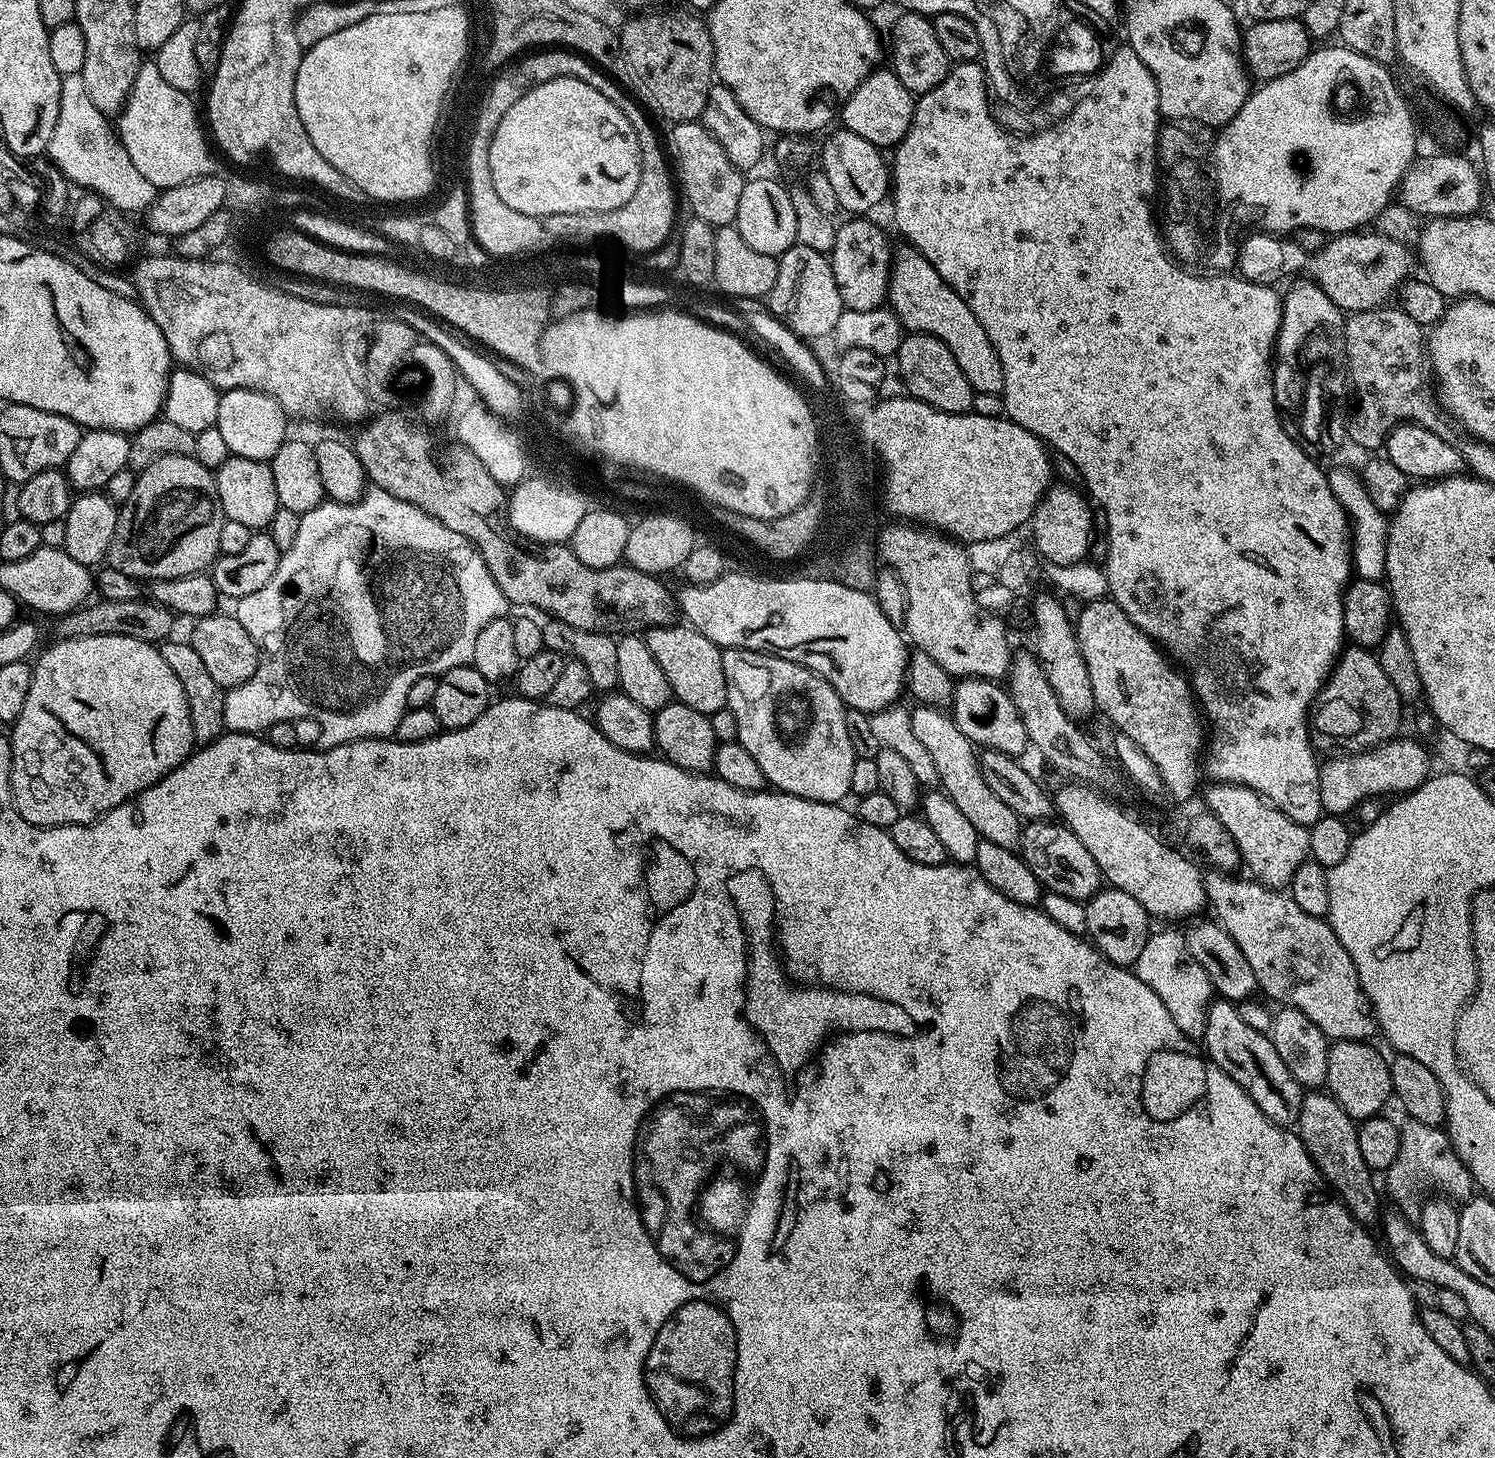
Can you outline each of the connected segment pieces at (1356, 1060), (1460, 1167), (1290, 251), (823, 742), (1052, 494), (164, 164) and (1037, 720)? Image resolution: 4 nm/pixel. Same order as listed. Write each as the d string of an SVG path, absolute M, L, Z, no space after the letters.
M1337 1040L1328 1049L1326 1091L1355 1122L1379 1117L1388 1099L1393 1099L1389 1061L1371 1043L1362 1040Z
M1408 1118L1399 1125L1399 1152L1389 1170L1383 1175L1386 1184L1384 1192L1395 1203L1397 1209L1415 1209L1424 1198L1424 1188L1428 1182L1438 1182L1444 1187L1443 1192L1450 1200L1465 1204L1475 1195L1476 1187L1472 1175L1457 1156L1449 1136L1441 1127L1424 1124Z
M1377 232L1341 233L1329 239L1323 247L1308 252L1296 245L1293 239L1282 238L1279 242L1280 264L1274 270L1264 272L1264 280L1276 280L1285 274L1289 276L1306 273L1316 284L1322 286L1327 297L1345 313L1365 312L1381 308L1395 297L1395 294L1409 279L1414 256L1403 242L1396 241Z
M726 648L723 649L723 653L722 670L726 674L726 690L728 691L726 706L734 714L734 718L738 718L736 740L746 750L750 750L750 754L754 757L754 762L758 762L758 766L762 770L765 781L773 789L787 792L790 796L806 798L814 802L822 802L823 804L840 804L843 801L843 796L847 797L852 791L850 773L854 770L854 762L858 757L854 746L850 742L850 733L846 731L846 705L844 699L834 690L834 686L830 686L830 682L826 682L821 676L814 674L806 666L795 664L786 658L771 656L769 652L751 652L745 648Z
M1053 483L1044 493L1030 521L1030 540L1036 543L1037 550L1045 556L1048 564L1070 566L1089 555L1088 547L1092 544L1091 507L1089 497L1071 483Z
M144 62L134 78L124 109L118 113L118 135L126 146L126 154L130 154L134 166L138 166L147 180L154 182L157 190L213 175L214 156L206 148L206 132L201 117L200 120L196 117L192 99L189 93L174 90L174 86L162 78L156 63Z
M1031 651L1024 652L1021 656L1020 653L1013 655L1012 666L1006 677L1006 688L1014 706L1020 711L1031 747L1036 747L1044 755L1046 763L1065 772L1073 781L1083 782L1105 794L1119 790L1124 783L1120 770L1092 745L1091 738L1076 725L1079 723L1068 716L1066 710L1062 710L1058 694L1054 694L1039 660Z

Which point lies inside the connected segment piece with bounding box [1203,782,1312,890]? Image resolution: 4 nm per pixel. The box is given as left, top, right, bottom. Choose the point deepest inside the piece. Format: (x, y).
(1272, 845)

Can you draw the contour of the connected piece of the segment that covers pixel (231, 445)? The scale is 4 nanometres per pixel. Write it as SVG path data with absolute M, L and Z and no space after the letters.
M230 388L220 392L216 429L222 433L229 453L242 458L272 461L289 435L289 417L273 396L249 388Z

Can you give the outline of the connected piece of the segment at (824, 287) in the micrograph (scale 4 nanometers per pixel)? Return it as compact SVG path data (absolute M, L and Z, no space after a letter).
M797 242L782 253L778 263L778 278L766 297L769 312L803 338L831 337L838 318L846 310L842 294L838 294L838 282L834 282L831 259L825 253Z

